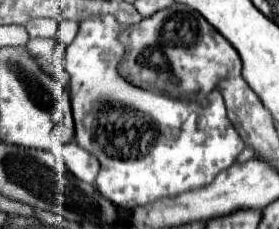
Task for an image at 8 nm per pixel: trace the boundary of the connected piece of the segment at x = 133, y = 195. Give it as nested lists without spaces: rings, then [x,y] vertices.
[[[96,16],[84,20],[80,24],[76,40],[66,50],[66,70],[70,74],[76,142],[84,150],[94,154],[102,166],[96,178],[96,188],[106,200],[114,202],[118,208],[132,210],[134,206],[146,206],[162,196],[178,196],[182,192],[210,184],[216,174],[236,162],[236,156],[244,150],[244,142],[226,116],[220,90],[212,90],[208,94],[210,106],[204,108],[196,102],[172,100],[164,94],[142,90],[124,80],[116,70],[116,64],[124,54],[124,48],[118,42],[118,34],[120,24],[114,16]]]

